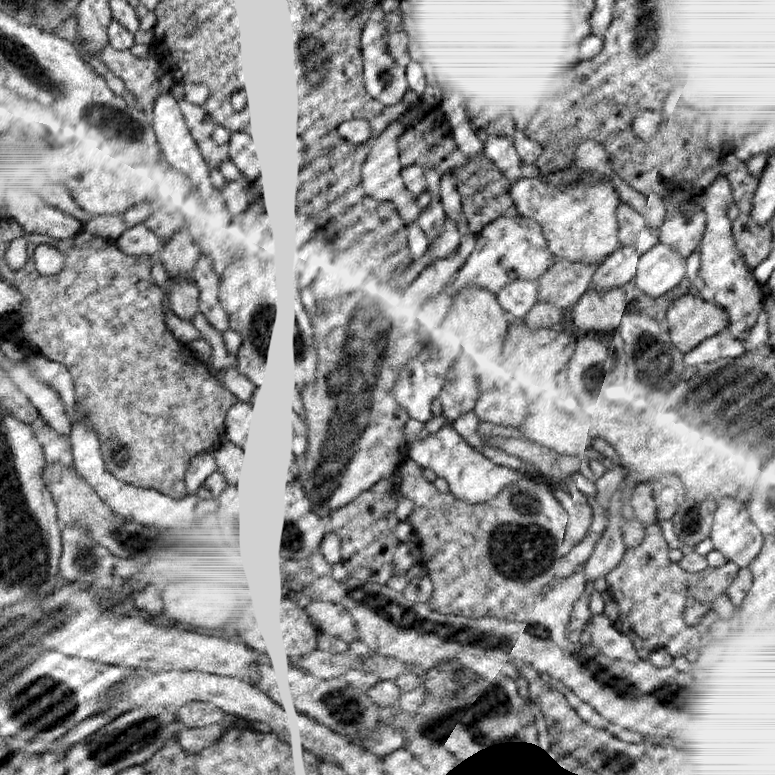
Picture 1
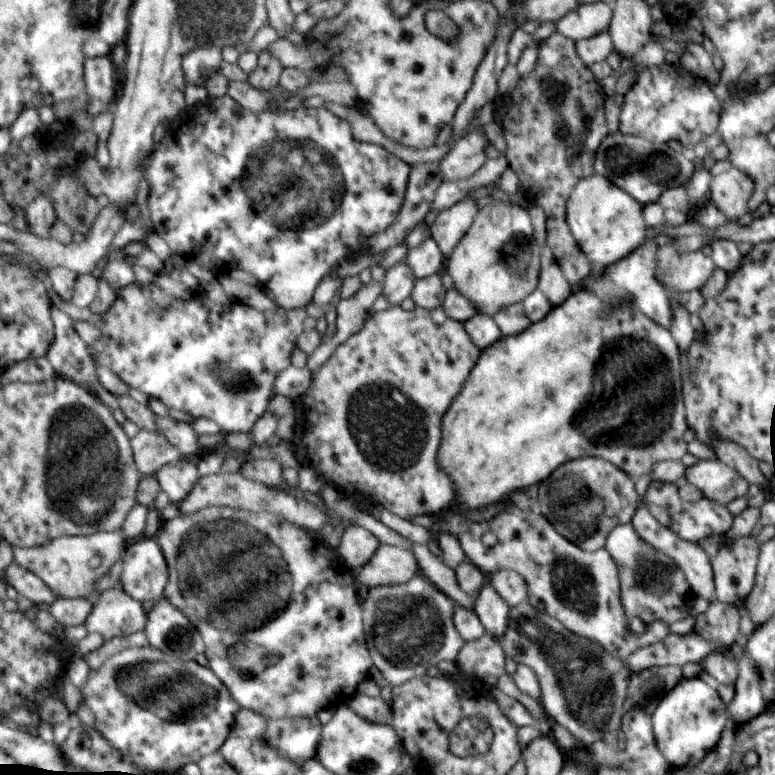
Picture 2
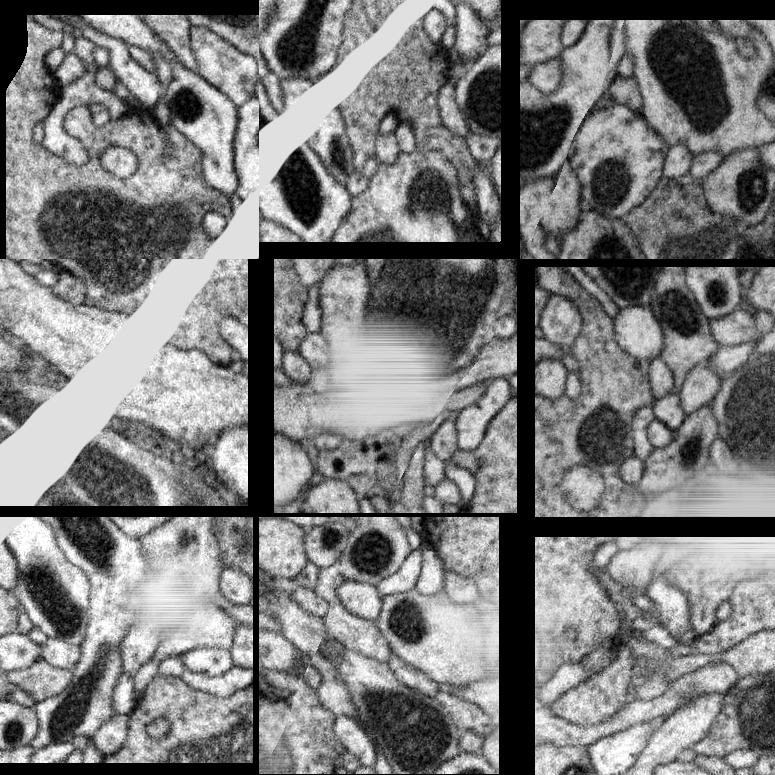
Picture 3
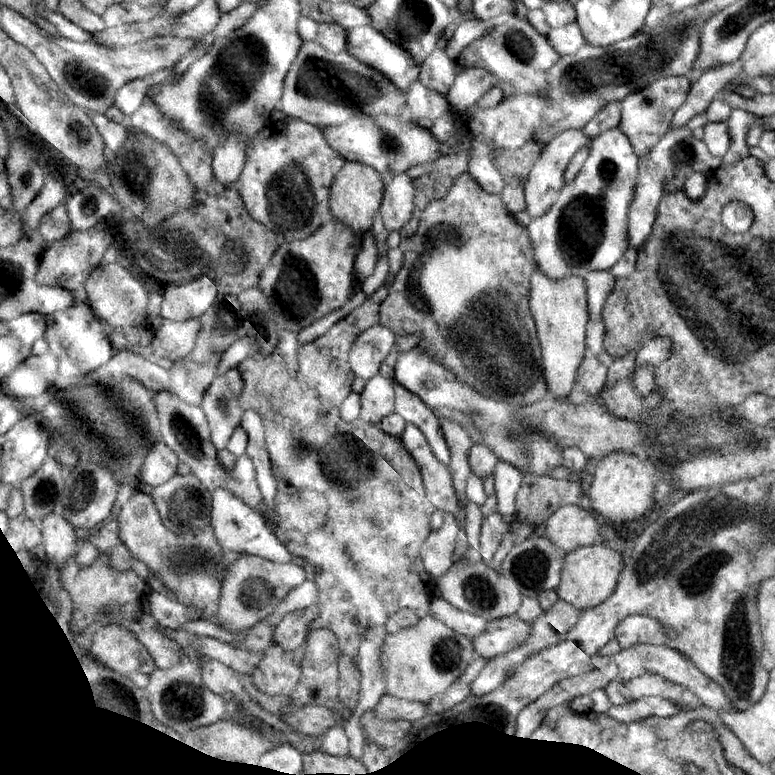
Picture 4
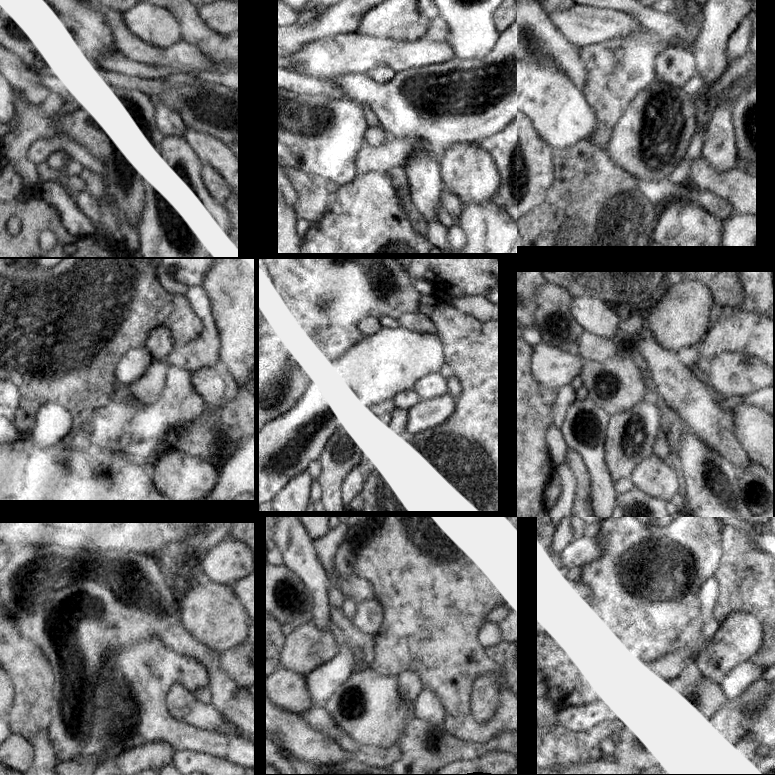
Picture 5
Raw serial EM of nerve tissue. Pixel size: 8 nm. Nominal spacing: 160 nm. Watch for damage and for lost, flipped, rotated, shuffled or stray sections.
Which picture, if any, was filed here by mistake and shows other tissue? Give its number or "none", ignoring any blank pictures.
2

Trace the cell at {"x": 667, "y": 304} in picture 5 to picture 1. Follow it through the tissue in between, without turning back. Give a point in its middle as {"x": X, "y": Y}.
{"x": 690, "y": 319}

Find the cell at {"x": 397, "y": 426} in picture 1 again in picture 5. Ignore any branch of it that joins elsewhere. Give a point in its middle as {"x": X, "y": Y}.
{"x": 329, "y": 266}

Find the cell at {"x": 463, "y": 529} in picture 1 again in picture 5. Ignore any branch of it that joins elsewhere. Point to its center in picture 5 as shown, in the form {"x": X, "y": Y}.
{"x": 431, "y": 568}

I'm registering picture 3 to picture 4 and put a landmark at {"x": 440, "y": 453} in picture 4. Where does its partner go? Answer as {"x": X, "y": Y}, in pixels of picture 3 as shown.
{"x": 475, "y": 398}

